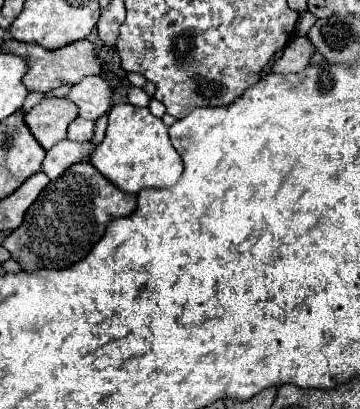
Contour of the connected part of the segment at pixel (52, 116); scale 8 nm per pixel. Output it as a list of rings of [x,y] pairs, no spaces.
[[[41,99],[29,113],[25,113],[27,127],[45,151],[55,143],[67,139],[67,125],[75,119],[77,107],[67,99]]]

